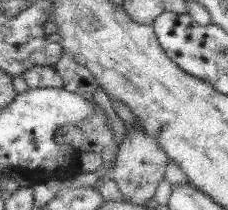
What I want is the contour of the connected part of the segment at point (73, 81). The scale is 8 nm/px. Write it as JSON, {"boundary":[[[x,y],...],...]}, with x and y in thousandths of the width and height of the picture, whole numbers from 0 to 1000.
{"boundary":[[[272,257],[259,286],[232,310],[232,333],[268,367],[272,414],[373,467],[395,495],[404,438],[434,414],[404,352],[355,305],[320,286],[311,257]]]}

